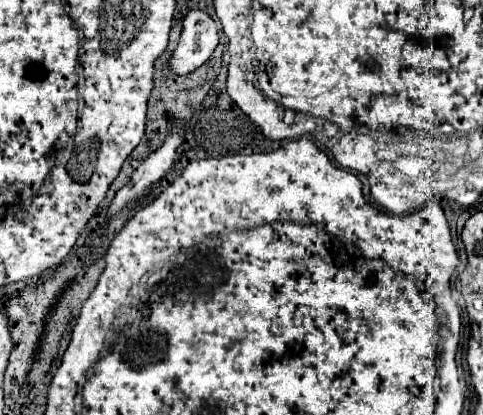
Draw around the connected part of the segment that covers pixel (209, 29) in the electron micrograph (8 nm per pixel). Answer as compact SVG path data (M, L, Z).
M191 10L183 20L179 44L167 60L167 64L173 70L173 74L187 76L211 58L217 44L219 28L213 22L213 18L209 18L201 10Z

